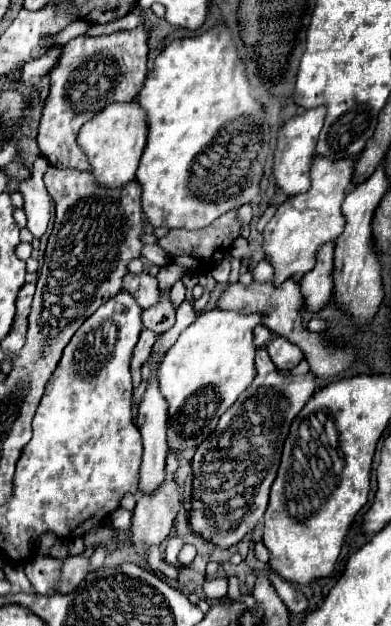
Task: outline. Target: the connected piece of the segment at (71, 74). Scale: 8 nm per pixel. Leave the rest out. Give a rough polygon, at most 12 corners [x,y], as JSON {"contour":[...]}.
{"contour":[[152,21],[76,37],[38,127],[54,167],[90,173],[76,137],[146,79]]}

